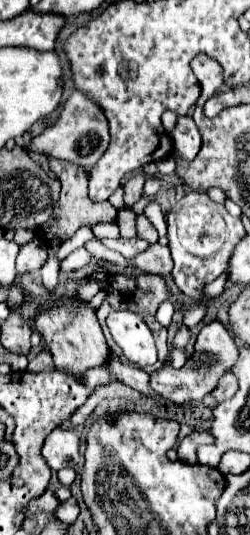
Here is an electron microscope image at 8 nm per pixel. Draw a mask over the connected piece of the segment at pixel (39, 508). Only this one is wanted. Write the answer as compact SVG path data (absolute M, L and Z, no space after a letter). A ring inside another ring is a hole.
M45 490L43 496L33 498L33 502L29 502L25 518L31 518L31 516L37 514L37 512L53 512L53 510L57 508L57 504L59 504L59 502L57 502L57 498L53 496L53 492L51 492L51 490Z

